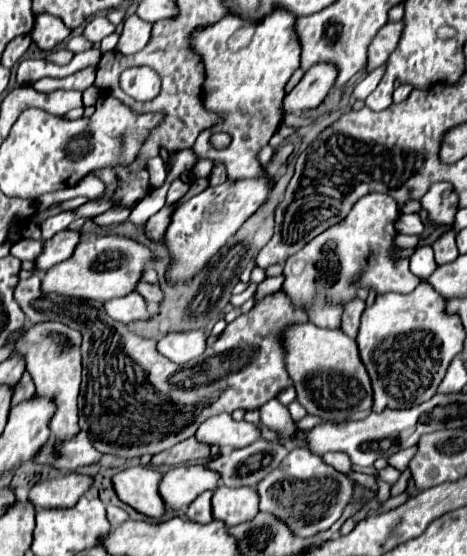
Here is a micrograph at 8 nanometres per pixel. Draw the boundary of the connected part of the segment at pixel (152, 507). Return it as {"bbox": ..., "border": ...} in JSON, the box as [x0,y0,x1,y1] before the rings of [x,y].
{"bbox":[113,466,167,518],"border":[[[135,466],[115,474],[113,484],[117,496],[137,512],[151,518],[161,518],[167,512],[165,502],[159,494],[161,478],[163,476],[149,466]]]}

